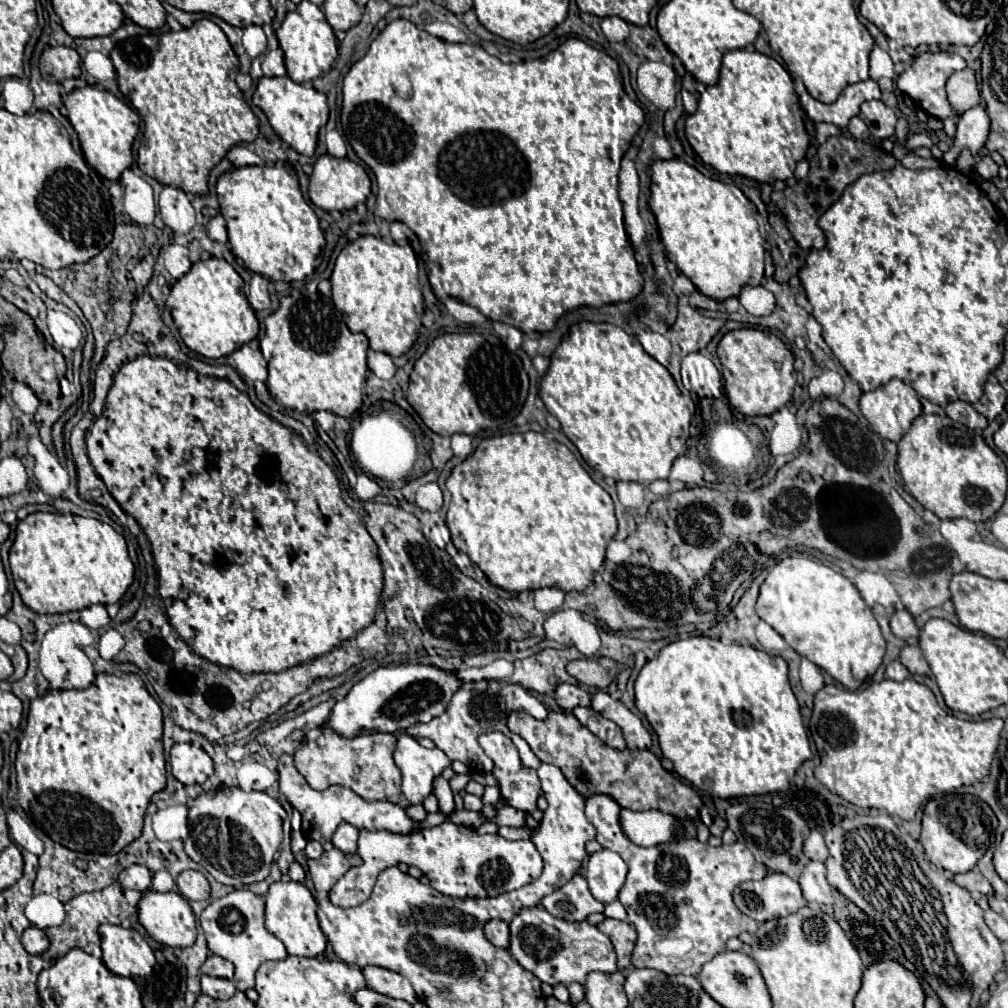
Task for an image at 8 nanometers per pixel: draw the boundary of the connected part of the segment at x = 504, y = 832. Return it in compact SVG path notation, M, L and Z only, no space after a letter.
M501 826L499 828L499 836L507 838L507 840L529 840L533 836L533 832L529 828L509 828L509 826Z

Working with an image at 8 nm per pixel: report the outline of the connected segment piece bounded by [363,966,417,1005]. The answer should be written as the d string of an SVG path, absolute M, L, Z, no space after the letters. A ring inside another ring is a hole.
M365 966L363 976L365 976L367 984L381 994L405 1000L411 1005L415 1004L415 1000L417 1000L417 994L411 986L411 982L393 970L387 970L381 966Z

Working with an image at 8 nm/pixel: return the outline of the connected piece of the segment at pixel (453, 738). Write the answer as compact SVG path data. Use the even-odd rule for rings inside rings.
M481 680L481 682L467 682L463 684L455 696L451 698L451 704L449 708L433 718L431 722L427 724L415 724L411 726L409 730L405 730L409 736L413 738L431 738L435 742L435 746L439 750L443 750L451 760L461 760L463 764L467 764L473 772L491 772L493 770L493 760L483 752L483 748L477 744L477 738L479 734L485 734L485 732L503 732L505 736L509 736L513 740L513 744L517 746L519 750L519 756L521 756L521 762L529 768L537 768L539 766L539 760L535 758L533 750L529 748L529 744L519 736L519 734L513 734L509 728L507 728L507 716L513 712L513 710L523 710L539 720L545 720L547 716L547 710L545 706L523 686L519 684L505 684L505 682L493 682L493 680Z

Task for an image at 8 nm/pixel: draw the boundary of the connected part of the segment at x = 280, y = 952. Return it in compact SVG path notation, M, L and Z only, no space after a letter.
M233 890L223 898L213 900L201 914L199 922L207 936L207 946L213 954L235 964L235 986L237 990L249 990L255 986L255 972L267 960L285 958L287 950L281 940L277 940L267 928L263 918L265 902L249 890Z

